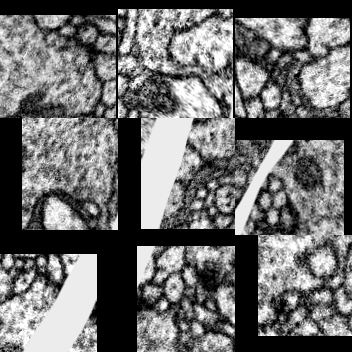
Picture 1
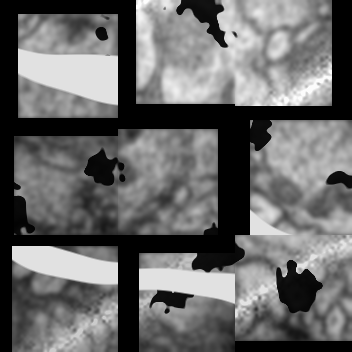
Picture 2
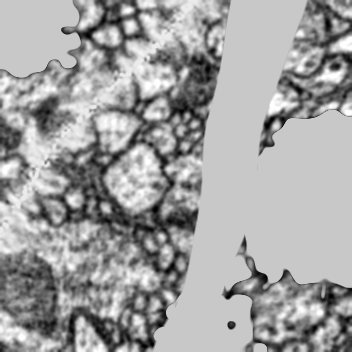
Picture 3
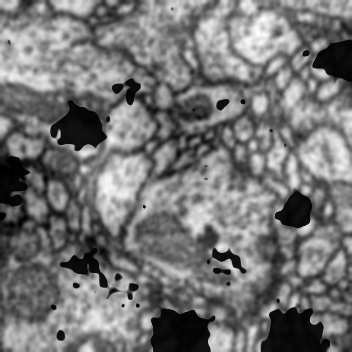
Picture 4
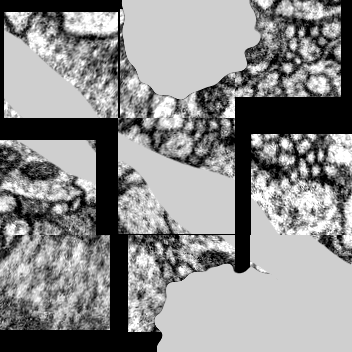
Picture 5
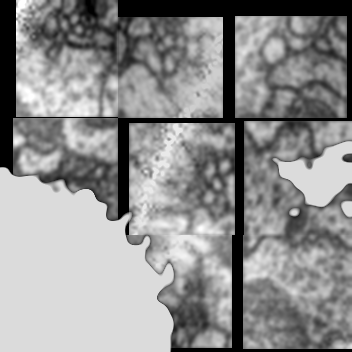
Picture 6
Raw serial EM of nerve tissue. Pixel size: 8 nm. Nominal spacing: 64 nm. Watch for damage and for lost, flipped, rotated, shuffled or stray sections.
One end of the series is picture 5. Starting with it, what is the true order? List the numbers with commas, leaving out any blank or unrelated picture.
5, 6, 3, 1, 2, 4

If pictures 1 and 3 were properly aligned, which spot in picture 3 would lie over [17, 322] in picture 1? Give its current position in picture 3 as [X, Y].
[181, 179]

